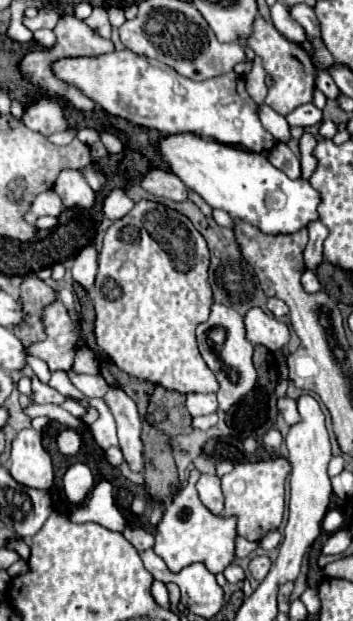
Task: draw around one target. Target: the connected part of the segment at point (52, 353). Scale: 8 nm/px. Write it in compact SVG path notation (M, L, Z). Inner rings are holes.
M54 300L42 308L40 320L44 324L46 338L34 342L30 346L30 352L44 360L52 372L70 370L80 336L78 326L68 314L68 308L60 300Z

